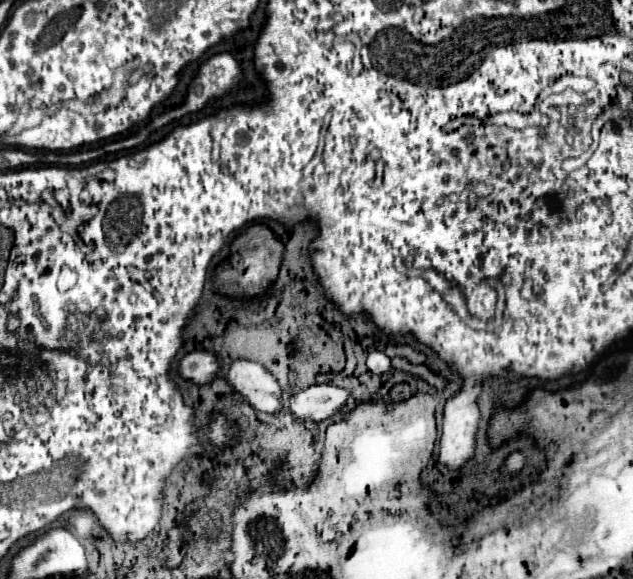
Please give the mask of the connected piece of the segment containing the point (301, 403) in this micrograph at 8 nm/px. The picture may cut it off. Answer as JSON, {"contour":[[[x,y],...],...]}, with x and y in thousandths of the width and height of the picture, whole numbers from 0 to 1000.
{"contour":[[[494,665],[469,679],[460,689],[457,703],[460,703],[460,713],[476,724],[507,727],[532,717],[545,699],[548,686],[551,686],[548,672],[526,668],[526,665]]]}

